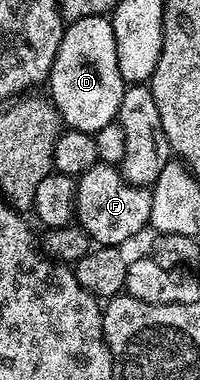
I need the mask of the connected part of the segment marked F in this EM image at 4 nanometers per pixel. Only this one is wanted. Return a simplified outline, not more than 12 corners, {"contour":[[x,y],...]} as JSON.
{"contour":[[97,161],[76,178],[75,221],[118,246],[149,227],[152,193]]}

